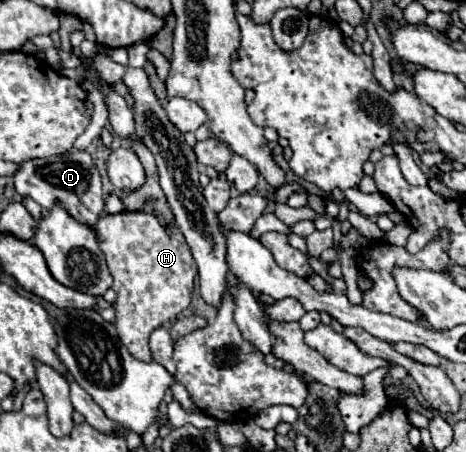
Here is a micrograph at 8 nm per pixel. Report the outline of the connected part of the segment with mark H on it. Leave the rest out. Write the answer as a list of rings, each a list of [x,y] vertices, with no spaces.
[[[144,212],[106,214],[98,220],[96,236],[100,242],[100,250],[106,256],[110,274],[114,276],[112,290],[116,290],[116,294],[118,294],[118,298],[114,302],[118,338],[134,358],[150,362],[152,356],[150,356],[150,348],[148,348],[148,338],[150,338],[152,330],[156,330],[162,324],[168,324],[170,320],[176,320],[176,314],[186,310],[190,304],[194,278],[198,274],[190,246],[186,244],[186,240],[182,238],[182,232],[176,226],[164,228],[156,216],[144,214]]]

